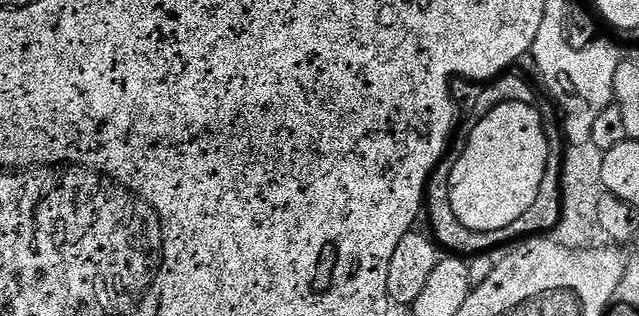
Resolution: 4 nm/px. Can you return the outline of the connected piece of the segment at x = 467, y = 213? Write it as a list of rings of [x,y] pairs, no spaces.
[[[506,100],[494,103],[493,108],[464,137],[465,149],[460,149],[455,166],[449,175],[451,190],[451,206],[455,209],[455,218],[467,226],[472,232],[490,232],[503,230],[503,226],[511,226],[515,218],[523,218],[535,202],[539,194],[539,186],[543,186],[543,178],[547,170],[547,158],[551,141],[547,124],[541,121],[539,113],[533,109],[532,103],[523,100]]]

